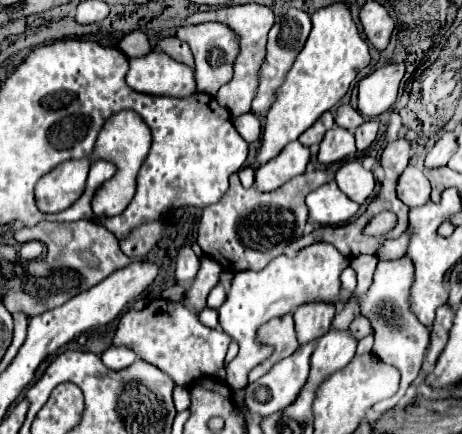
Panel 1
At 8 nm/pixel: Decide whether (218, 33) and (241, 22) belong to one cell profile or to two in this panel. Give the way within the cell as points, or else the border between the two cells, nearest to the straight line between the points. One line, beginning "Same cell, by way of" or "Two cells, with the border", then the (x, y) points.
Two cells, with the border (185, 25), (221, 22), (231, 26), (238, 35), (240, 53), (234, 64), (233, 78), (220, 88)

